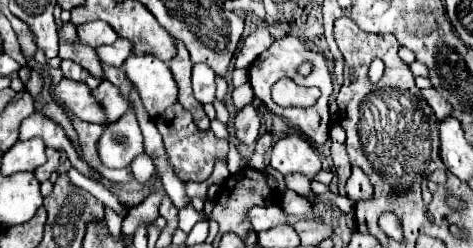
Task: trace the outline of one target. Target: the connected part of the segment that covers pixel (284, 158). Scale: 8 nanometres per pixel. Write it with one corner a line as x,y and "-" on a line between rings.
294,132
272,146
270,166
280,174
300,172
312,180
320,172
320,156
304,136

